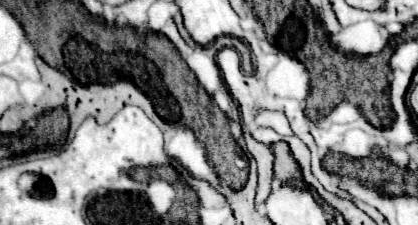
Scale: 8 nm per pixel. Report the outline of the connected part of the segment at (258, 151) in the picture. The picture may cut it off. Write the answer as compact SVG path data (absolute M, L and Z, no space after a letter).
M245 134L243 138L245 138L249 154L257 162L259 186L257 186L257 194L255 194L255 206L261 208L265 204L265 198L269 198L269 190L271 190L271 180L273 180L273 152L271 152L271 146L255 142L249 134Z

